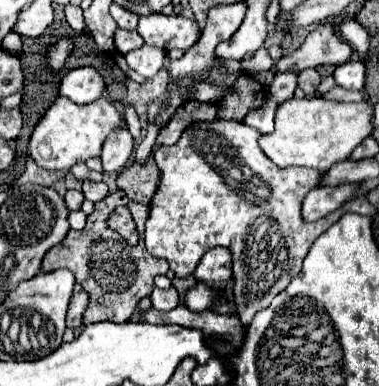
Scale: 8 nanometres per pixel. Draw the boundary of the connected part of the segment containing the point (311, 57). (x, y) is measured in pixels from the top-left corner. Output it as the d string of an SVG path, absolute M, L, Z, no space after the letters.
M326 24L310 32L306 42L298 50L282 56L272 66L272 74L280 74L286 70L300 74L306 68L316 68L320 64L342 64L350 60L350 54L352 48L334 32L330 24Z

